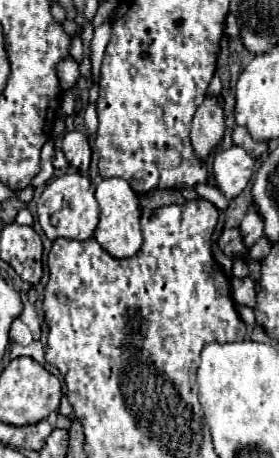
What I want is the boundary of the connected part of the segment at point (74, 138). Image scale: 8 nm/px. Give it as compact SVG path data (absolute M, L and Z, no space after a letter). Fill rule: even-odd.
M69 131L63 137L61 145L67 161L78 169L82 174L87 175L91 163L91 147L87 143L87 135L81 131Z

